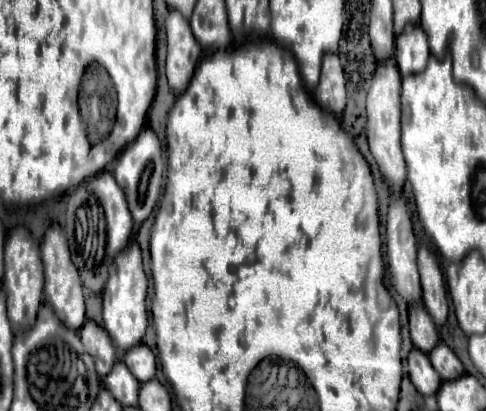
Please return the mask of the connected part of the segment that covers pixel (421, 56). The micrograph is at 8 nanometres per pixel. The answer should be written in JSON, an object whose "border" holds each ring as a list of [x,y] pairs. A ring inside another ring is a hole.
{"border":[[[408,26],[400,36],[396,36],[394,58],[402,76],[422,72],[426,68],[428,56],[428,38],[420,26]]]}

